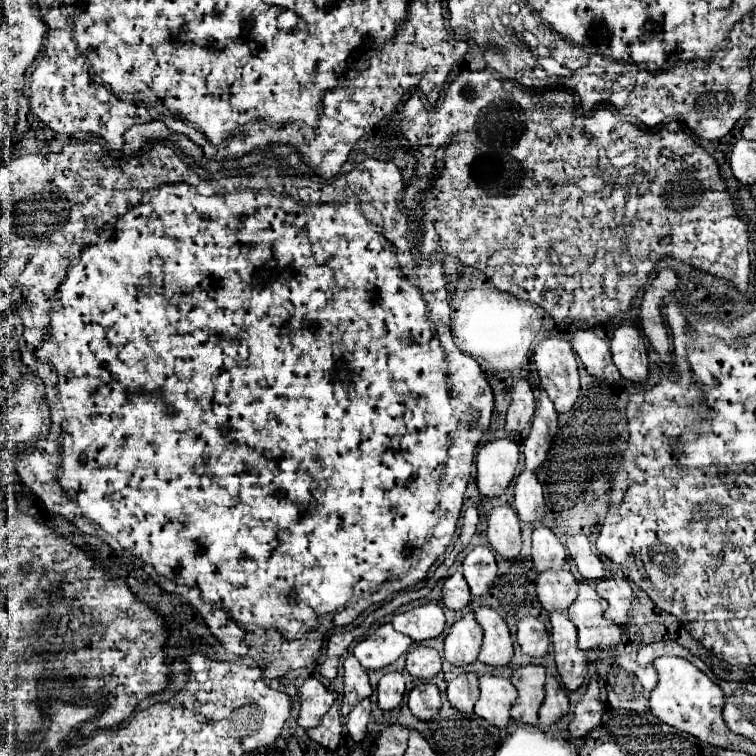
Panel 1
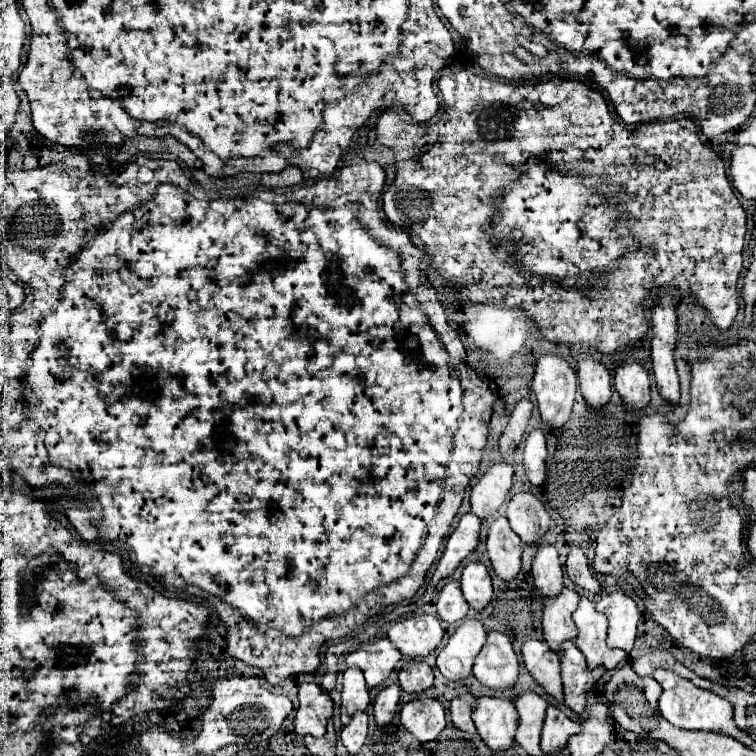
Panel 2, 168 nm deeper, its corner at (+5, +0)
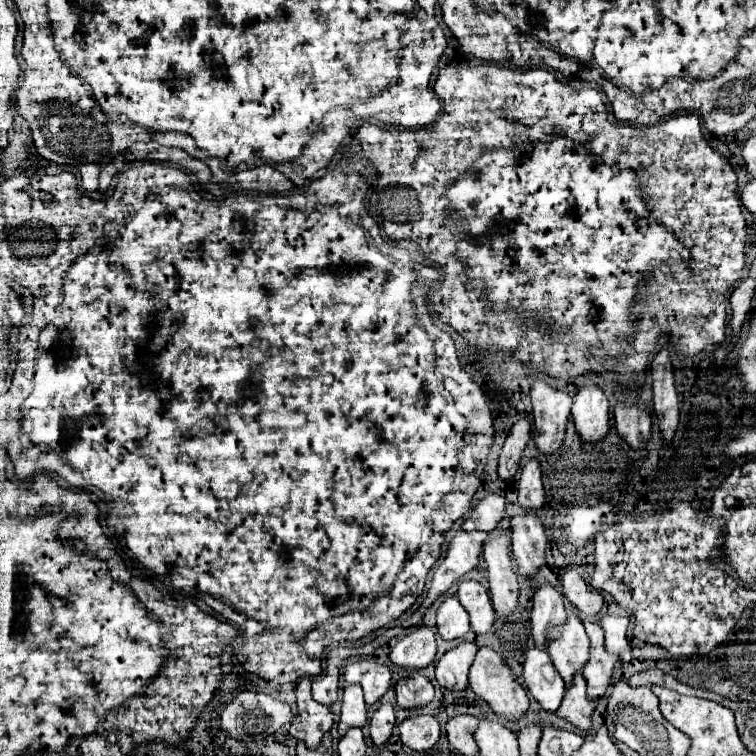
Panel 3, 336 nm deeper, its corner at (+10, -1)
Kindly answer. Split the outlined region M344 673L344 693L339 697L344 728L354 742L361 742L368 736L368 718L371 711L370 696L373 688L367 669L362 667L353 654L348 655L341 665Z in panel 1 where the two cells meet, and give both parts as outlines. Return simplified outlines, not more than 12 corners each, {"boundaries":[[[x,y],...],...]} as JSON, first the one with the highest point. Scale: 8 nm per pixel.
{"boundaries":[[[353,654],[343,660],[344,693],[339,697],[346,718],[373,688],[367,669]],[[370,698],[361,699],[344,718],[354,742],[368,736]]]}

